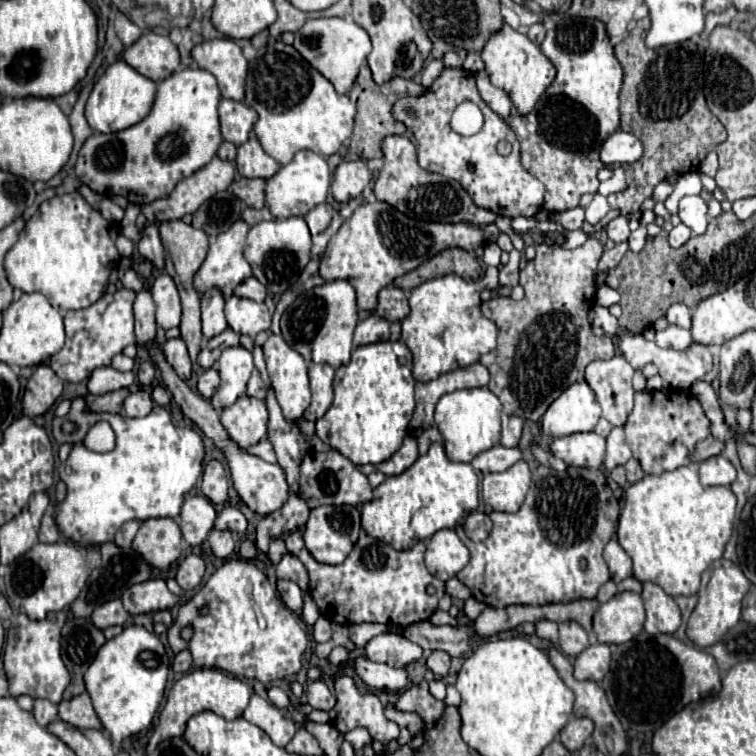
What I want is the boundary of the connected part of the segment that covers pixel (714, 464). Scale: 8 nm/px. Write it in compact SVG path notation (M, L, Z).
M712 456L698 468L704 486L730 486L736 480L734 466L724 456Z

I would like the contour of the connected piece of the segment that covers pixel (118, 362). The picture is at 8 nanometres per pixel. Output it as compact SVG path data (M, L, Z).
M118 354L118 356L112 360L112 368L120 370L120 372L132 370L134 364L136 364L136 360L134 360L134 358L128 358L128 356L124 356L124 354Z

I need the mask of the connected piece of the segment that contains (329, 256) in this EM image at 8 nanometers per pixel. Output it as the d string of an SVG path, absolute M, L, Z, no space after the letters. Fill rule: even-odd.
M384 202L362 204L352 214L352 218L348 218L340 226L336 236L328 242L328 248L320 262L320 276L326 282L338 278L348 280L356 288L358 308L374 310L378 292L384 286L392 284L394 278L418 268L422 262L434 258L446 248L462 248L472 254L482 244L486 244L484 230L468 222L458 222L458 224L420 222L408 218L406 214L398 212L396 208Z

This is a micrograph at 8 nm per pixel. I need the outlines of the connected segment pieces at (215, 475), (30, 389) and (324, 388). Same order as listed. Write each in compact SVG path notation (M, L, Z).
M212 460L204 466L202 492L214 504L224 504L226 502L226 498L228 498L228 476L226 476L226 470L220 462Z
M40 364L30 376L22 400L24 416L36 418L44 414L62 394L62 380L52 372L48 364Z
M312 362L308 366L308 376L310 376L310 388L312 388L312 404L304 412L304 418L306 420L318 420L324 416L324 412L332 404L334 368L328 364Z

